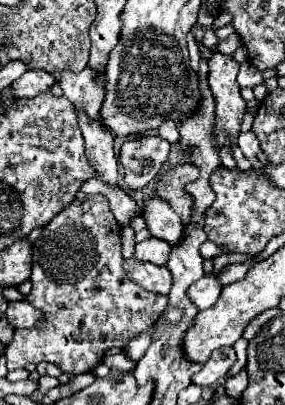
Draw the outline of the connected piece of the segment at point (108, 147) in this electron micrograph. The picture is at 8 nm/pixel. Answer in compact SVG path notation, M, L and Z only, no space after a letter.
M78 114L78 118L90 166L94 168L100 180L118 186L118 158L114 154L114 138L100 126L100 122L88 122L84 114Z

